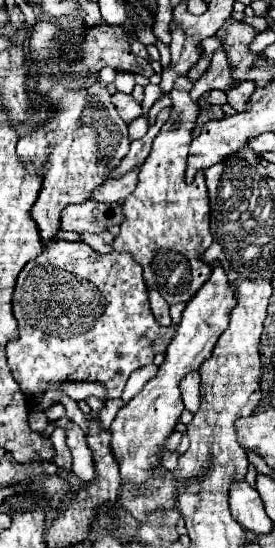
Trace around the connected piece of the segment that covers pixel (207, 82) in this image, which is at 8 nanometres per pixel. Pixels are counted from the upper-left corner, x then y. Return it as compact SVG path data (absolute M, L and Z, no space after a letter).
M215 51L219 55L215 55L215 61L211 63L211 67L205 71L205 75L199 79L199 83L193 85L191 89L191 97L195 99L201 99L201 95L205 95L207 91L213 91L213 89L227 89L231 85L233 79L229 79L229 65L227 65L227 59L221 55L223 51Z

